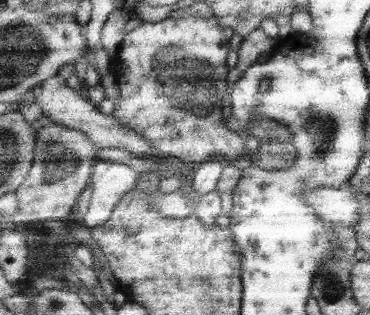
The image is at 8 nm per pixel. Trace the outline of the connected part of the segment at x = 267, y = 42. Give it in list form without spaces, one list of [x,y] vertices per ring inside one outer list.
[[[258,27],[256,31],[252,31],[252,33],[248,33],[248,35],[242,39],[240,49],[234,51],[234,53],[238,55],[238,61],[236,61],[236,65],[234,65],[234,67],[228,71],[228,75],[226,75],[228,89],[230,89],[238,79],[242,79],[242,73],[244,73],[246,69],[250,69],[250,67],[258,61],[258,55],[260,55],[260,53],[272,53],[272,51],[274,51],[274,43],[276,43],[276,39],[266,37],[260,27]]]

